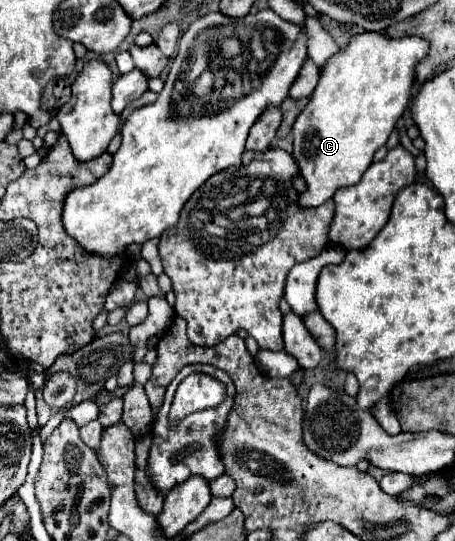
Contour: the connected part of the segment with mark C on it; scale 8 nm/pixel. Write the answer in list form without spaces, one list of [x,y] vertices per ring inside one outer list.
[[[364,31],[354,33],[348,45],[326,61],[320,81],[292,129],[294,159],[308,185],[298,199],[302,207],[318,207],[336,189],[360,181],[372,163],[372,155],[386,143],[398,119],[408,109],[416,65],[428,51],[430,43],[422,37],[392,39],[386,33]]]

